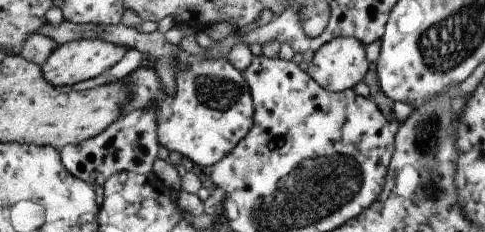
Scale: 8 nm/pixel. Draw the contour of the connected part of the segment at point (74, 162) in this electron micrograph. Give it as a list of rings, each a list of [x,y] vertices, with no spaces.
[[[156,105],[130,111],[112,123],[103,133],[82,141],[78,145],[66,145],[60,149],[64,168],[73,176],[94,187],[104,186],[104,181],[120,171],[130,171],[147,176],[158,156],[158,111]]]

